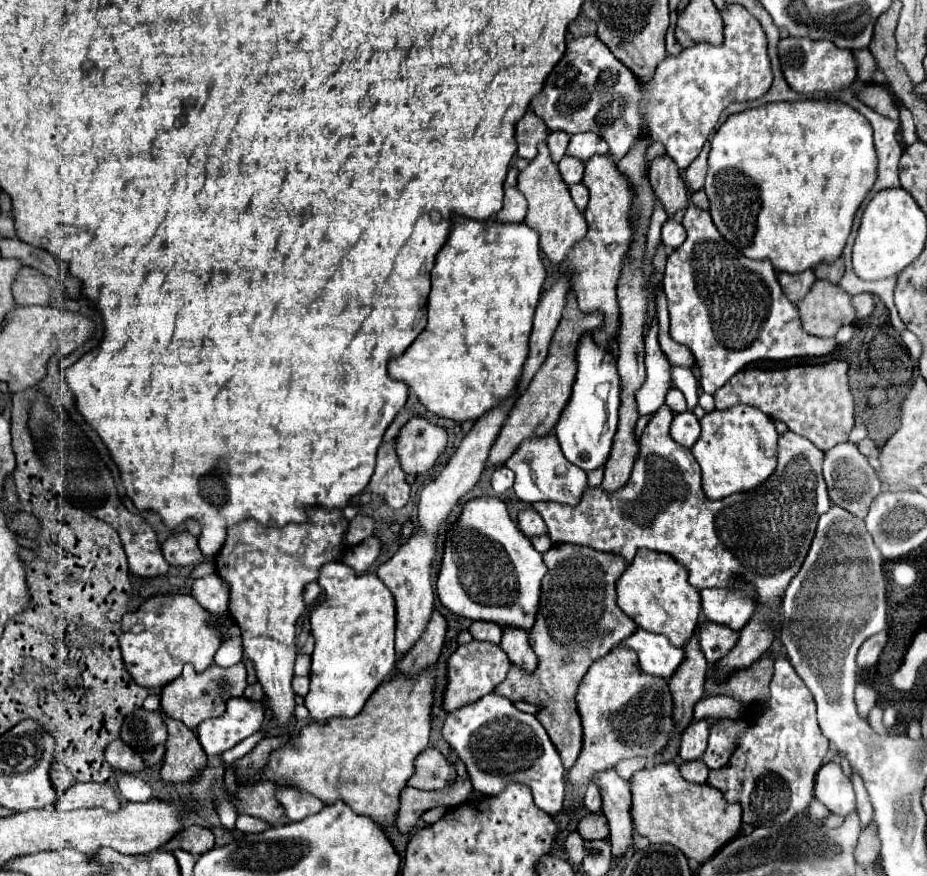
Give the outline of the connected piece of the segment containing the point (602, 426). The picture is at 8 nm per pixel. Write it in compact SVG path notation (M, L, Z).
M588 331L580 337L576 347L576 377L570 399L560 413L554 433L560 441L564 457L584 471L602 467L608 459L612 439L618 425L620 407L620 377L616 369L616 357L610 349L600 347L594 341L594 333Z

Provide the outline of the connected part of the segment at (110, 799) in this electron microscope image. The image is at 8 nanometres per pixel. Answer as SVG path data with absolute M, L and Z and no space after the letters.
M74 783L56 803L56 809L72 811L82 807L102 807L106 811L116 811L120 807L118 793L108 783Z

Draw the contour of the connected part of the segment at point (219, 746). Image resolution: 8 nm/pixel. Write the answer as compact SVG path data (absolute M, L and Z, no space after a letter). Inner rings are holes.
M236 697L226 703L226 713L198 725L198 739L206 755L222 755L262 727L266 707L262 701Z

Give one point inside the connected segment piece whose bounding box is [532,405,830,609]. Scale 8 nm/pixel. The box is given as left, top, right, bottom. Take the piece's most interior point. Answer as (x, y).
(764, 535)

